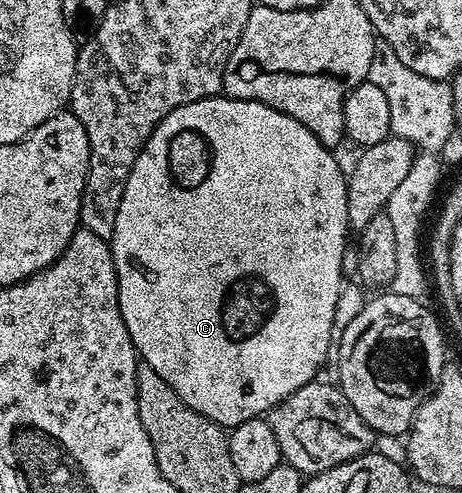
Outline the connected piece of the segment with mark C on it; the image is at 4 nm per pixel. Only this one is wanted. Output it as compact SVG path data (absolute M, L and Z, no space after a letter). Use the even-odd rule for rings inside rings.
M222 94L210 96L197 102L189 102L185 106L177 106L157 125L153 134L145 142L143 149L139 151L137 162L133 162L133 170L129 174L129 182L125 182L125 194L121 194L121 206L117 210L117 226L113 230L111 239L111 253L115 259L115 273L119 283L119 309L121 318L129 330L129 338L133 342L135 351L142 363L153 366L169 386L178 396L193 410L205 414L205 418L212 420L214 424L220 424L223 429L230 430L236 428L241 422L262 417L264 414L276 408L289 394L301 390L301 386L311 383L320 375L319 367L327 360L327 355L333 352L333 333L335 328L335 311L339 308L339 291L343 288L343 251L347 248L347 178L344 169L339 169L339 164L335 161L336 153L332 149L326 148L301 122L297 122L292 116L287 116L283 112L278 112L276 108L270 108L267 104L253 102L252 100L233 100L230 96Z

